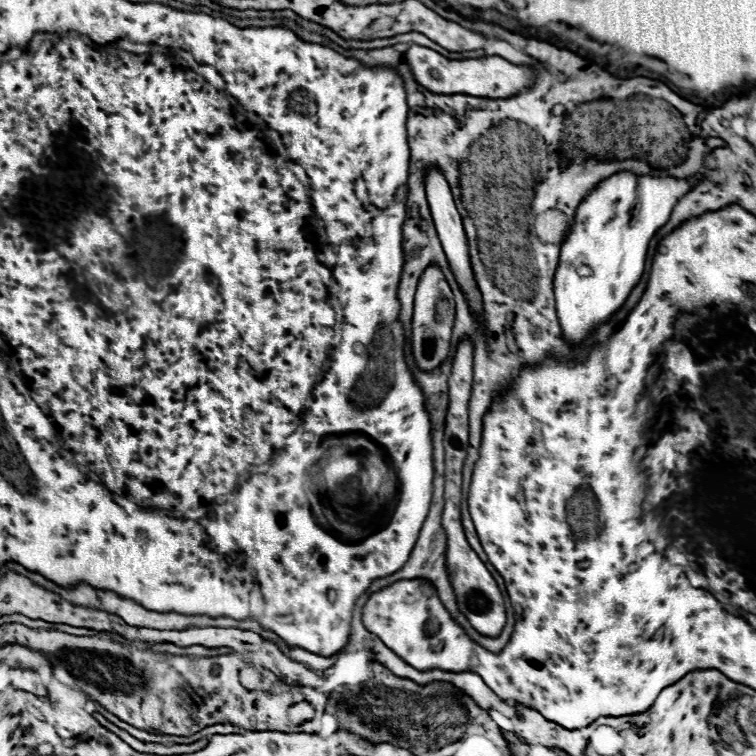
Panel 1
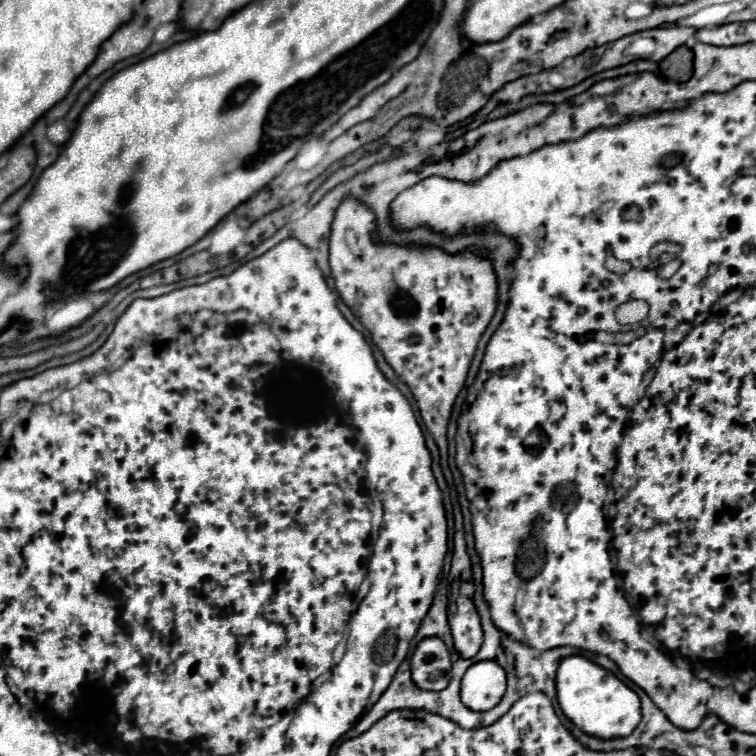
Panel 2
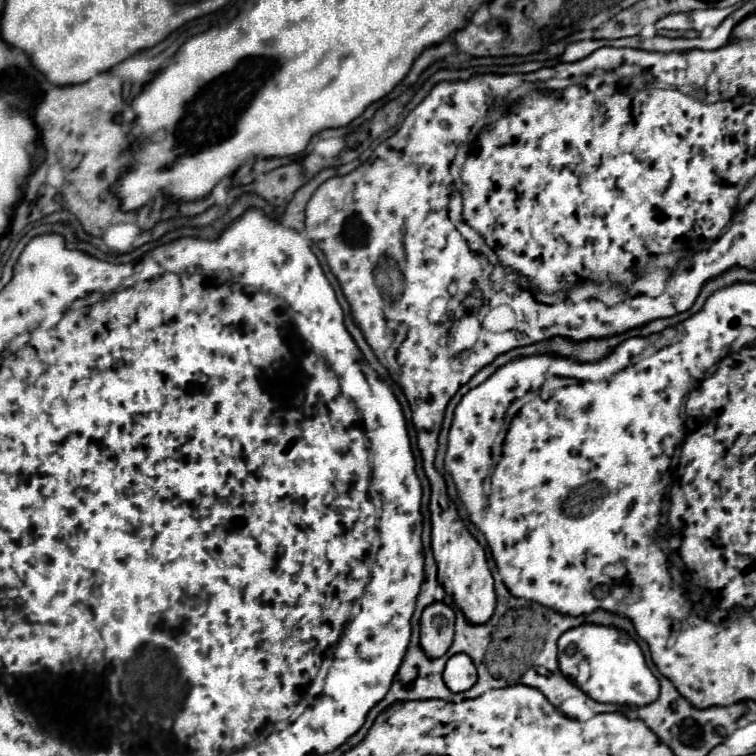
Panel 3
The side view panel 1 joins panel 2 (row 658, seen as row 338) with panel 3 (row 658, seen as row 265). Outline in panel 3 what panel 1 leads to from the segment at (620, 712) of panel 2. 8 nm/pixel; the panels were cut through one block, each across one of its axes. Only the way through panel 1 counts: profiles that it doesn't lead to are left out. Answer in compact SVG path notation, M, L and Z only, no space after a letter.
M582 624L570 628L558 638L558 664L560 672L596 702L646 706L660 694L660 682L646 666L640 646L616 626Z

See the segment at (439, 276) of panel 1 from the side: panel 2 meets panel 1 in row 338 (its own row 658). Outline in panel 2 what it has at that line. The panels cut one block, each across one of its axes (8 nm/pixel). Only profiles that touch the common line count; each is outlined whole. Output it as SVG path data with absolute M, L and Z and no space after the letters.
M424 638L410 660L412 680L422 690L444 690L450 682L450 652L440 638Z

